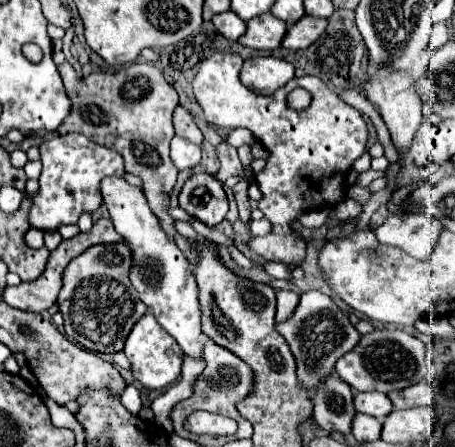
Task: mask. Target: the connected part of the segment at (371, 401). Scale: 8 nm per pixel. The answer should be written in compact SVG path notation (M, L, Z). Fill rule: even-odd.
M368 391L368 393L356 393L354 395L354 405L358 413L366 413L366 411L386 411L386 415L394 409L392 401L388 399L388 395L380 393L380 391Z

